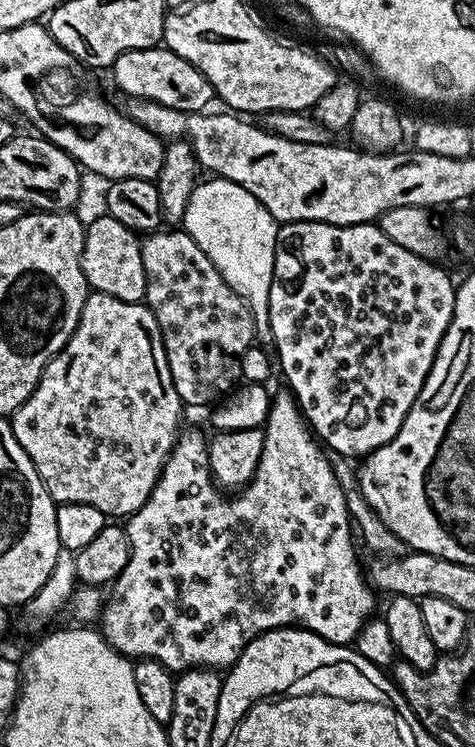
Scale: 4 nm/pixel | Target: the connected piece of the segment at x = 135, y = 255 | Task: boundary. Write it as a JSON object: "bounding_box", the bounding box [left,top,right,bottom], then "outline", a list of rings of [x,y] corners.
{"bounding_box":[82,215,146,304],"outline":[[[105,215],[87,224],[84,230],[82,270],[89,289],[110,294],[122,302],[139,304],[144,300],[146,270],[142,266],[142,240],[131,228],[122,226],[113,216]]]}

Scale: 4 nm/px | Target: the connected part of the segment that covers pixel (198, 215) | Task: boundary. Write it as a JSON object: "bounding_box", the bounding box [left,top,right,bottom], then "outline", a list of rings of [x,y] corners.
{"bounding_box":[182,178,278,346],"outline":[[[208,178],[208,181],[197,183],[189,198],[189,204],[186,206],[185,214],[182,221],[183,231],[190,234],[190,238],[194,238],[194,242],[198,242],[198,246],[202,246],[202,250],[206,254],[206,258],[210,258],[210,262],[214,262],[214,266],[222,274],[222,278],[226,278],[226,282],[233,290],[238,293],[242,299],[250,306],[252,317],[256,320],[256,340],[261,345],[268,346],[272,344],[272,331],[270,330],[270,322],[268,321],[268,303],[270,302],[270,286],[272,285],[272,275],[274,274],[274,254],[276,253],[276,230],[278,221],[270,214],[270,210],[266,210],[266,206],[262,206],[262,202],[258,202],[258,198],[254,198],[254,194],[250,194],[250,190],[246,190],[242,186],[238,186],[229,180],[219,178]]]}

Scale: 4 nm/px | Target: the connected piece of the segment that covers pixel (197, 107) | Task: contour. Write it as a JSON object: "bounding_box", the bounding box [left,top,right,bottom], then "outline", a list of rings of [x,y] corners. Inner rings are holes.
{"bounding_box":[110,46,214,112],"outline":[[[157,46],[130,50],[112,63],[110,75],[125,92],[125,97],[150,102],[162,102],[162,106],[183,112],[204,112],[214,100],[210,82],[186,58],[178,58],[169,48]]]}

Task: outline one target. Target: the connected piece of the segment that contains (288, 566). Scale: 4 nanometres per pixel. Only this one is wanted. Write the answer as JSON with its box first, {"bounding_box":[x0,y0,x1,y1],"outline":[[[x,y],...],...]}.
{"bounding_box":[98,390,376,674],"outline":[[[283,390],[271,397],[268,406],[268,419],[263,425],[264,449],[262,458],[258,462],[255,474],[251,480],[243,485],[242,490],[235,494],[225,494],[212,479],[212,471],[208,465],[208,440],[200,432],[179,433],[172,453],[164,463],[164,469],[156,479],[148,501],[127,517],[126,527],[128,541],[130,542],[130,562],[126,562],[126,570],[111,585],[106,596],[103,612],[98,621],[99,631],[108,645],[117,652],[136,660],[157,660],[162,662],[174,674],[185,672],[187,668],[211,668],[213,670],[227,670],[231,668],[237,658],[242,654],[244,647],[252,640],[256,640],[263,632],[275,628],[304,628],[307,632],[318,634],[331,644],[351,645],[362,626],[367,620],[373,619],[376,608],[376,596],[365,569],[360,568],[360,560],[356,557],[356,544],[354,539],[354,525],[348,515],[346,498],[342,486],[332,469],[329,453],[322,447],[321,441],[314,435],[309,423],[304,419],[300,405],[296,403],[291,391]]]}

